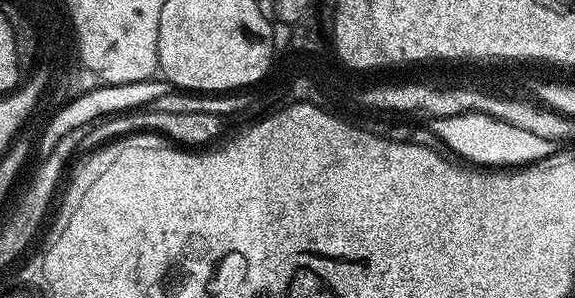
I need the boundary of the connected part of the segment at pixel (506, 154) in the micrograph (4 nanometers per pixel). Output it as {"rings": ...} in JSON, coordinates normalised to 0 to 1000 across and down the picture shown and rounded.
{"rings":[[[812,376],[791,393],[758,393],[746,423],[774,477],[779,503],[793,513],[793,530],[807,527],[798,534],[826,560],[908,560],[969,510],[960,463],[883,430],[877,413],[850,399],[845,379]]]}

